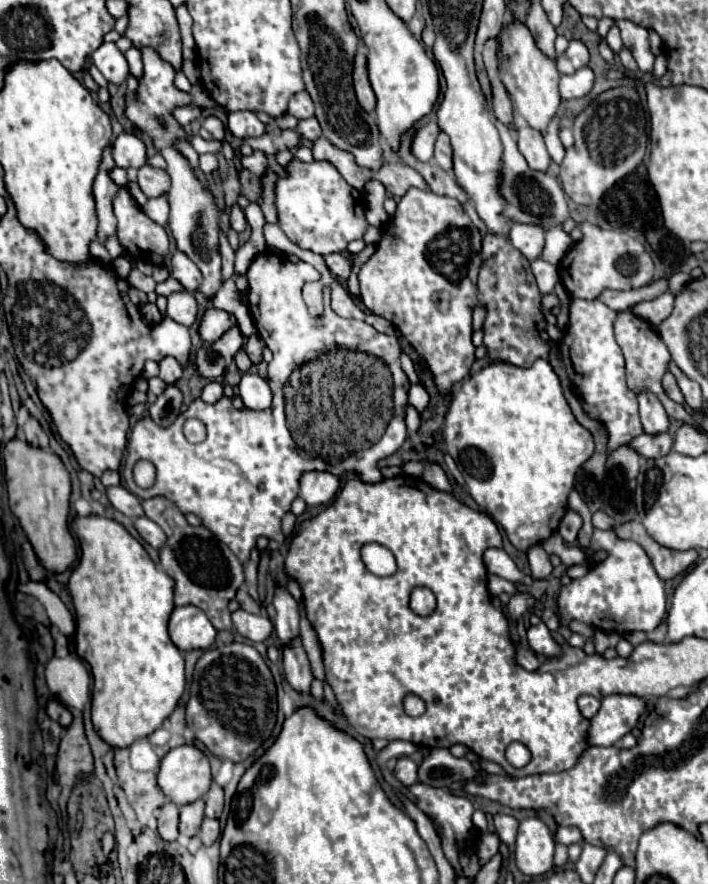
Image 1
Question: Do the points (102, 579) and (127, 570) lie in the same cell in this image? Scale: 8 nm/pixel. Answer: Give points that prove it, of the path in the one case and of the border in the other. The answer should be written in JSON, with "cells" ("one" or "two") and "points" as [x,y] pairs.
{"cells":"one","points":[[116,574]]}

